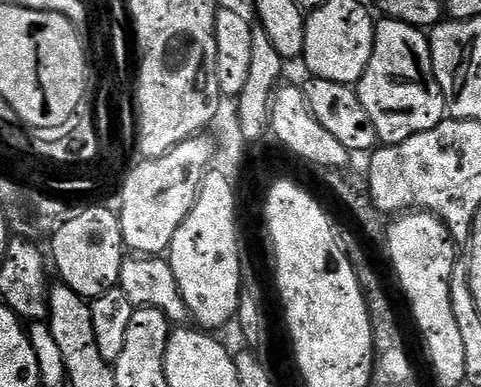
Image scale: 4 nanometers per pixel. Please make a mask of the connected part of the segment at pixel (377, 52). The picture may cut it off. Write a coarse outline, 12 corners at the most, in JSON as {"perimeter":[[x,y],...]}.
{"perimeter":[[376,23],[358,94],[381,144],[446,118],[428,35]]}

